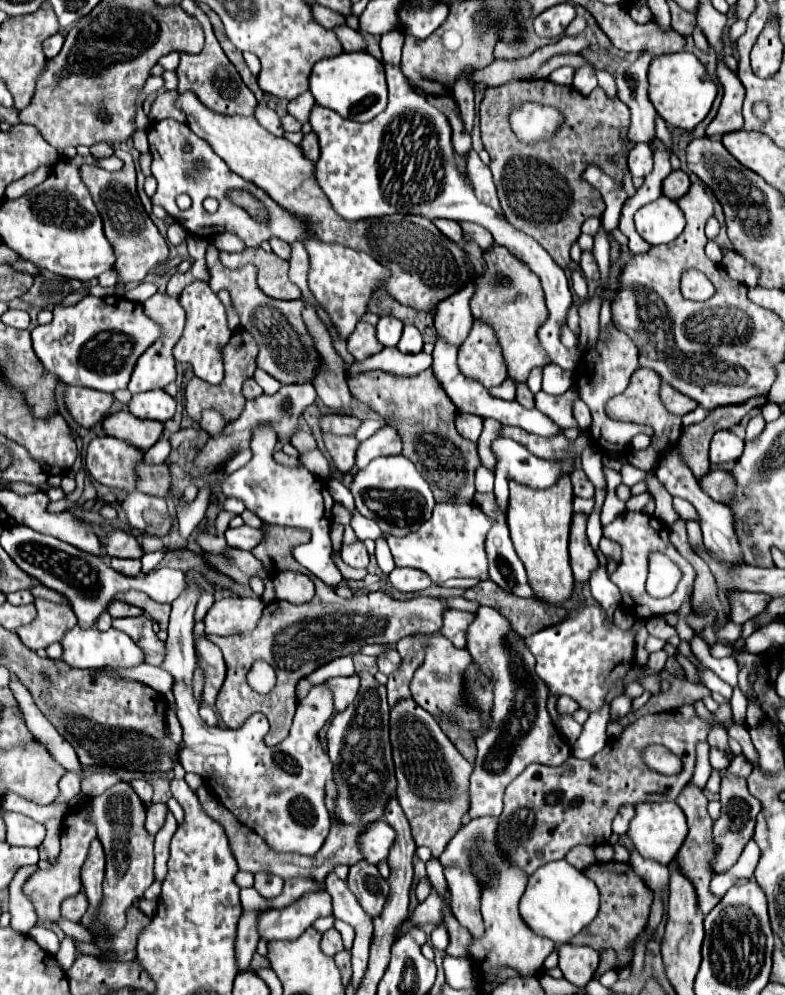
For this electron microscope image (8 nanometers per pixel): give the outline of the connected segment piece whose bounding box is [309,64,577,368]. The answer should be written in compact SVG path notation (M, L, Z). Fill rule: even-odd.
M385 64L389 104L385 112L367 124L357 124L337 116L333 110L315 106L311 112L311 126L319 136L321 158L315 164L315 176L337 214L345 220L381 218L387 214L419 214L425 218L469 220L485 226L495 242L509 248L521 262L525 262L543 282L549 320L539 328L537 336L547 352L551 364L561 368L575 368L577 354L569 352L559 336L573 304L573 294L567 286L567 276L561 266L527 234L515 230L505 218L499 218L493 208L481 204L465 176L457 170L455 150L451 142L451 126L441 110L417 94L405 78L401 66Z

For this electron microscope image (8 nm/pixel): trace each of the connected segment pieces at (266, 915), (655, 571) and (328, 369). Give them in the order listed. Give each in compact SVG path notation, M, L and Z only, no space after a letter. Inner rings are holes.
M327 892L303 894L291 906L263 910L259 914L259 936L263 940L297 940L317 918L333 912Z
M651 554L649 556L649 578L647 578L647 592L653 598L665 598L675 592L677 582L681 580L681 570L675 562L671 562L665 554Z
M305 304L305 312L303 318L307 322L309 332L315 338L315 346L323 356L323 368L321 374L317 374L313 378L313 386L317 390L317 396L325 402L325 406L329 406L333 412L339 414L349 414L351 408L351 394L345 382L345 368L343 368L343 360L337 356L333 344L331 344L331 336L325 328L325 324L317 318L315 310Z

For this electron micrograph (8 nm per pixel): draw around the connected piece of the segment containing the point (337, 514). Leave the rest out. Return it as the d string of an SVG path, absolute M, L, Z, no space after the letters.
M335 502L333 506L333 522L343 524L343 526L349 526L351 524L351 518L353 518L351 510L347 510L341 502Z

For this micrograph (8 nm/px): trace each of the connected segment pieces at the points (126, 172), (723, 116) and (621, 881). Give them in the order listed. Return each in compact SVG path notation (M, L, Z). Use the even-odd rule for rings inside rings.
M125 160L125 166L119 172L105 172L97 166L83 166L81 178L87 184L97 210L103 216L103 228L107 240L115 248L115 270L119 272L119 282L143 282L149 272L167 262L169 246L165 238L159 234L157 226L147 216L143 204L139 202L135 188L135 166L133 160Z
M719 60L719 68L717 68L717 78L723 86L723 102L721 108L715 116L715 120L707 126L707 136L723 136L735 130L743 128L743 114L741 114L741 104L743 104L743 96L745 96L745 88L739 82L737 74L731 72L721 60Z
M597 862L585 870L585 876L591 878L599 888L601 908L599 908L597 918L585 930L581 930L581 934L577 934L571 942L585 942L587 946L595 948L597 952L603 952L607 948L615 950L615 954L617 954L615 968L621 970L631 964L631 960L633 960L631 942L637 938L637 934L647 924L649 910L651 910L651 892L649 892L649 888L645 888L641 878L637 878L637 874L631 870L631 866L621 864L621 862Z

